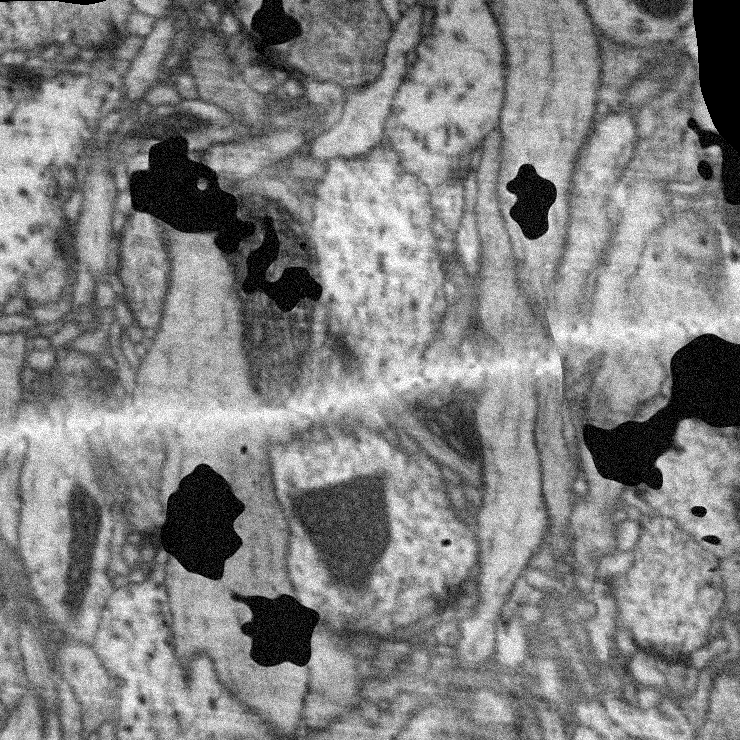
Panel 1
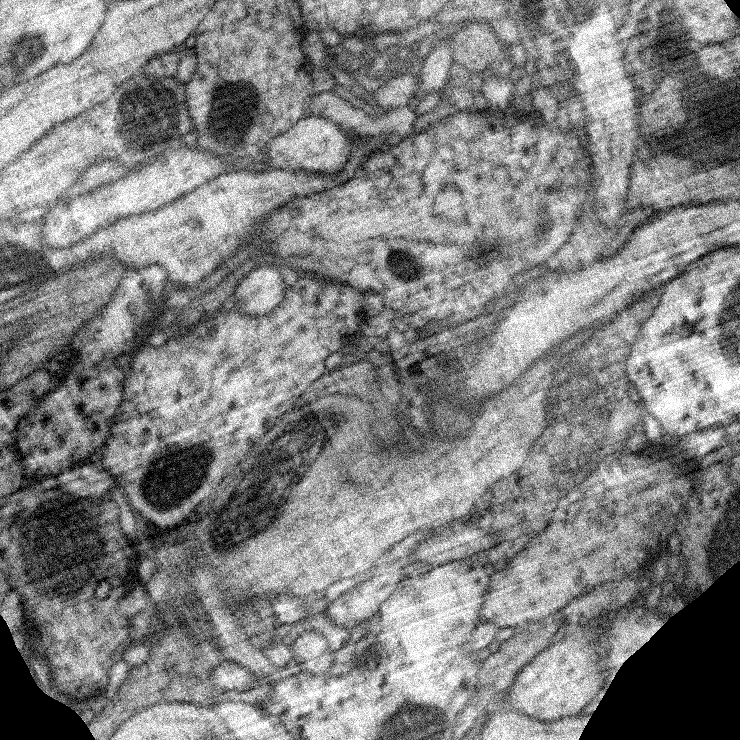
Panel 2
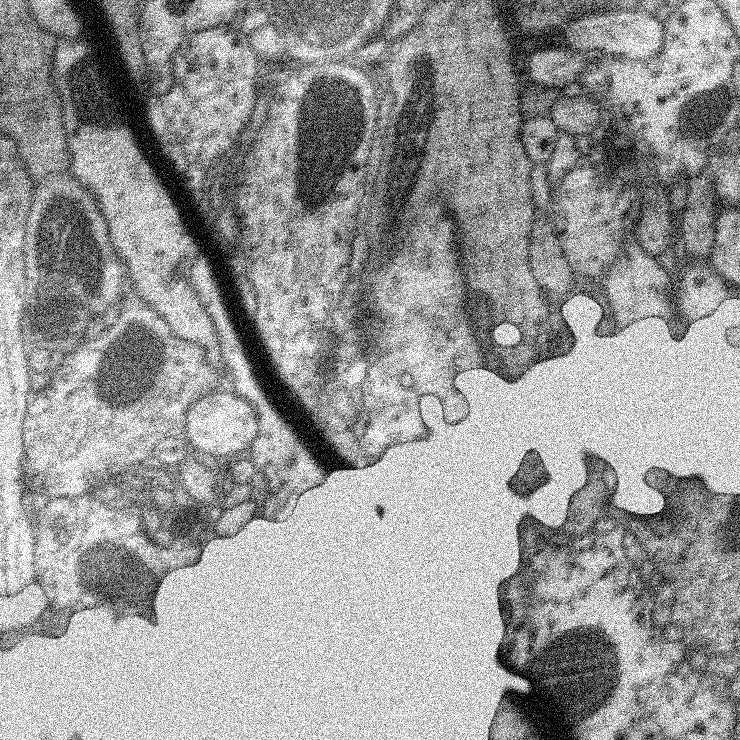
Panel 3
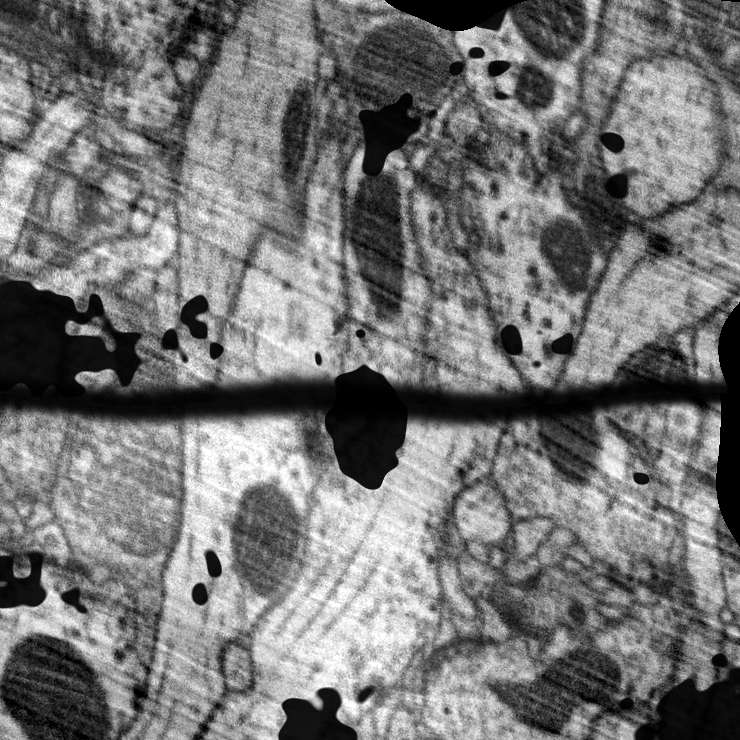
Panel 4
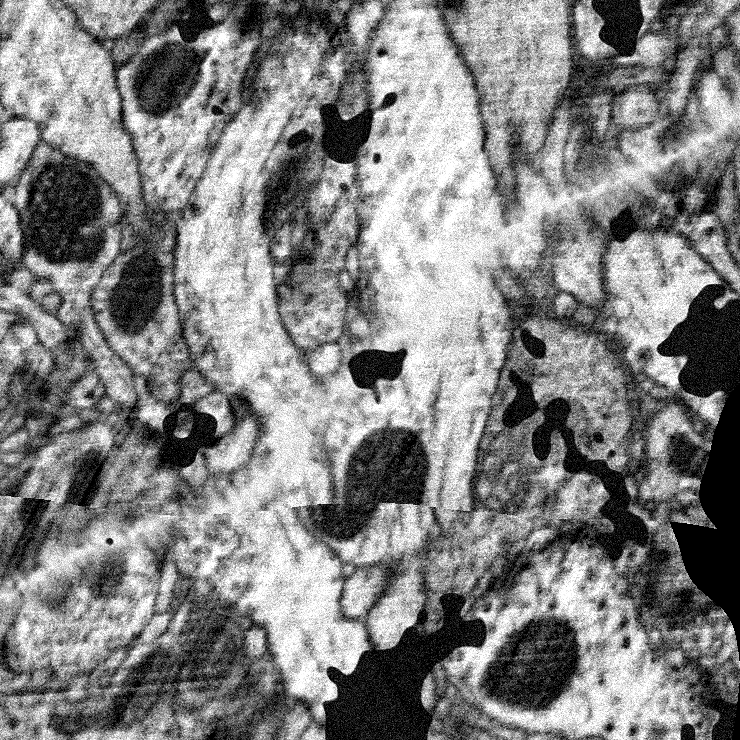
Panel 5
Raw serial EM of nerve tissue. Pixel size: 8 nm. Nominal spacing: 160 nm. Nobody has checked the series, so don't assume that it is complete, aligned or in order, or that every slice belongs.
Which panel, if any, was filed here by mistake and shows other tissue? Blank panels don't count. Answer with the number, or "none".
none

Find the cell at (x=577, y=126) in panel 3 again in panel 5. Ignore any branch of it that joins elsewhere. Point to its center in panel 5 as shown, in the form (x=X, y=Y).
(x=636, y=106)

